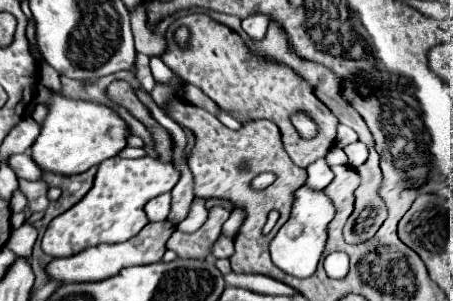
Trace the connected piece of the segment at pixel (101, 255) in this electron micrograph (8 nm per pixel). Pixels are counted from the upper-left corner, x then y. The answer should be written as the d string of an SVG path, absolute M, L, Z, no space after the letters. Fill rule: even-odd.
M171 221L163 223L147 223L141 233L137 233L133 239L125 243L115 243L115 245L95 245L89 247L87 251L81 251L79 255L65 257L65 259L53 259L47 265L47 275L51 281L59 281L61 285L65 283L95 283L95 281L105 281L113 275L117 275L123 267L131 265L149 265L161 261L165 253L165 243L175 231L175 225Z

